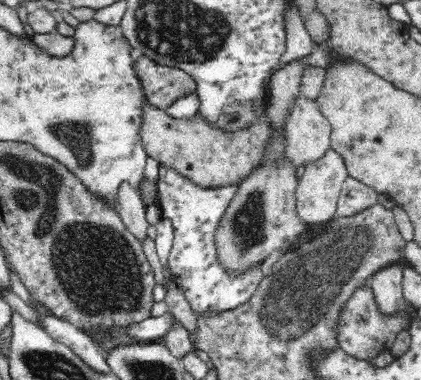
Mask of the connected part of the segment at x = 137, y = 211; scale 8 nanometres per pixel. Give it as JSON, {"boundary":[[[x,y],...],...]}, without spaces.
{"boundary":[[[123,181],[116,192],[117,212],[121,220],[125,223],[125,227],[144,244],[149,243],[147,238],[147,228],[149,223],[145,216],[146,207],[140,198],[140,194],[134,190],[126,181]]]}

